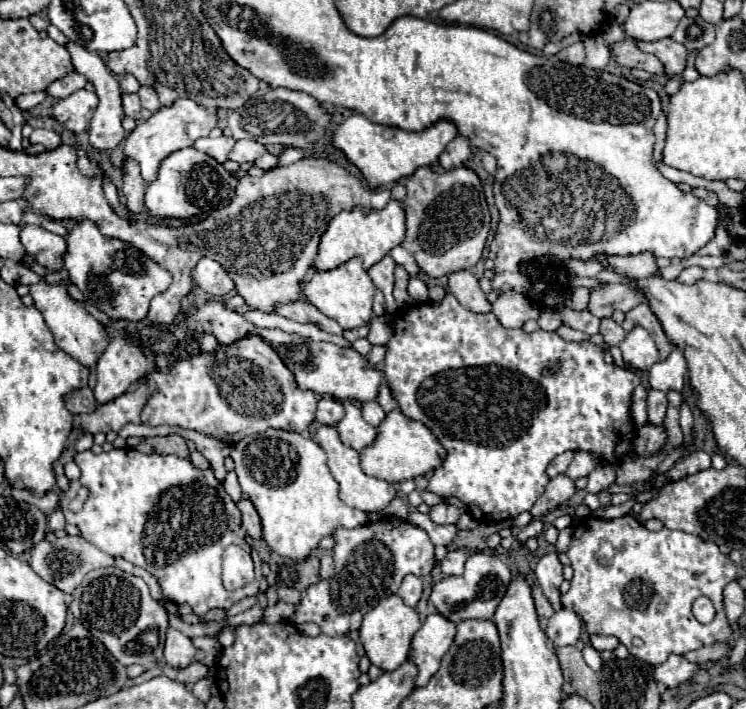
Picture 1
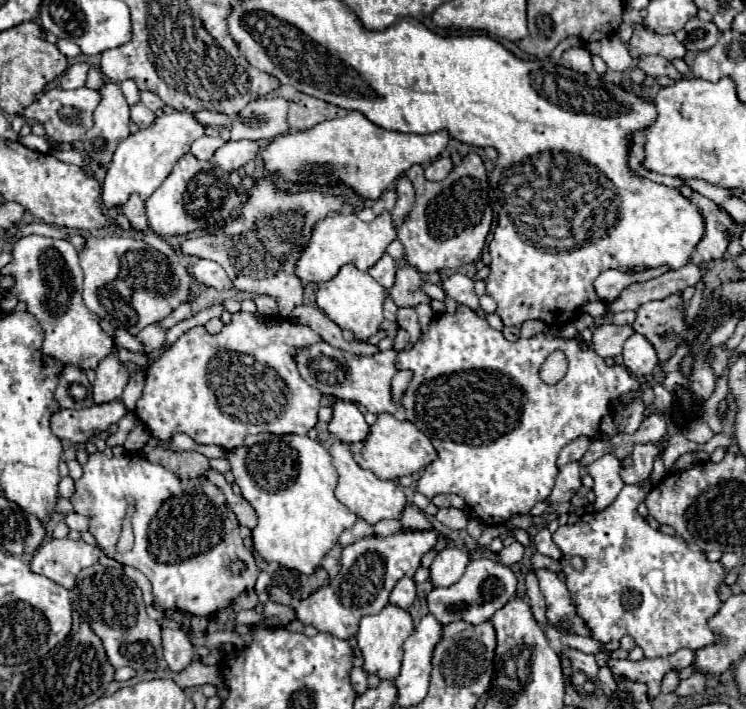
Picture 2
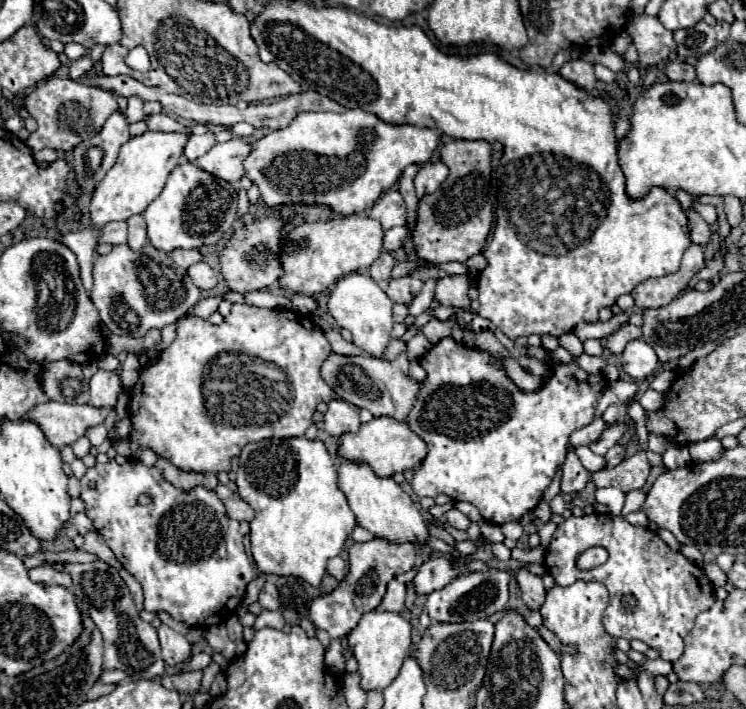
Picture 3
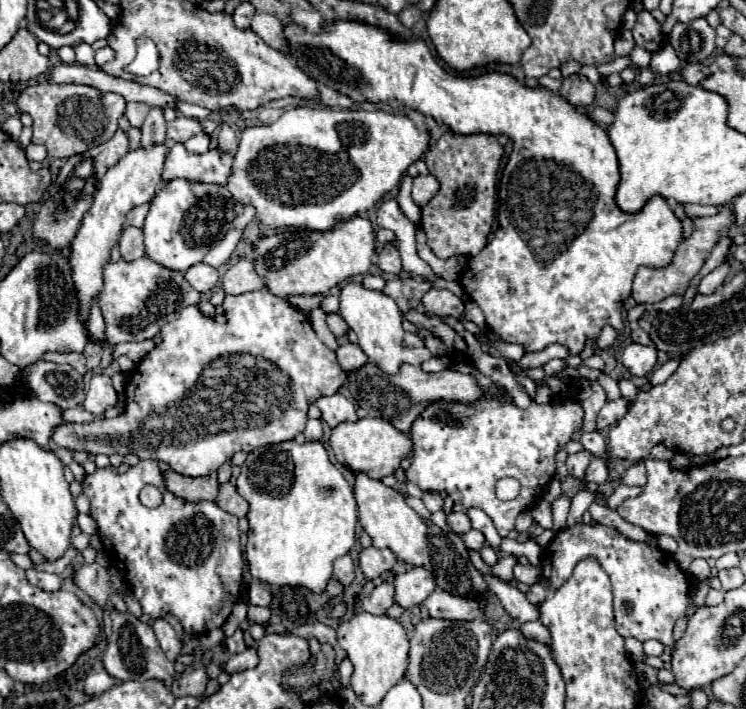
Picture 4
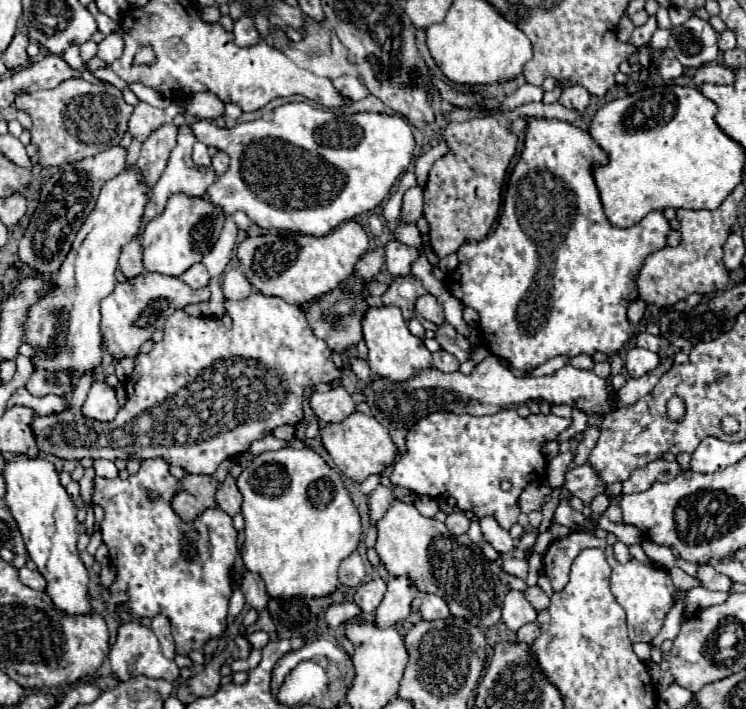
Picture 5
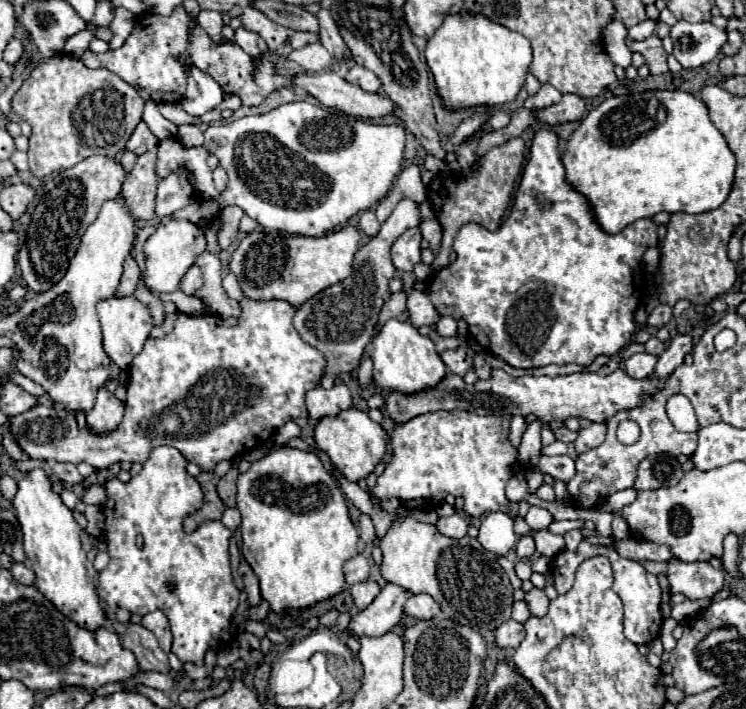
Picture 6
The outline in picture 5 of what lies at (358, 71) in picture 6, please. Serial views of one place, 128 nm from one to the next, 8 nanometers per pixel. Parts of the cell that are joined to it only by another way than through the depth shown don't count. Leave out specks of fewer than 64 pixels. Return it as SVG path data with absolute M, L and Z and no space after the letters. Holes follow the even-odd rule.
M344 74L344 76L340 76L340 78L336 78L334 80L334 84L336 84L336 88L344 94L344 96L348 96L350 100L362 100L362 98L366 98L370 92L368 92L368 88L364 86L364 82L360 80L360 76L352 76L352 74Z

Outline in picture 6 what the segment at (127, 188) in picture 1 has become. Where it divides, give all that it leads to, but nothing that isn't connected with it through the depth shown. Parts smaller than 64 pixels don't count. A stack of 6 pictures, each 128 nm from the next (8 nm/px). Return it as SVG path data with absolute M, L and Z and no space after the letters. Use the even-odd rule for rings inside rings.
M128 256L126 262L124 262L124 274L120 278L120 286L118 286L118 292L116 294L120 298L134 296L138 284L140 284L140 268L138 268L136 260L132 256Z

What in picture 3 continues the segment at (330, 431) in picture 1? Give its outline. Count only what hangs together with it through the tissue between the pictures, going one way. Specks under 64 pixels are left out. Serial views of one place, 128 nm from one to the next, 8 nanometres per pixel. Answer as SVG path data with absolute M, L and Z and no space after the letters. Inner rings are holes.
M344 460L338 468L338 484L340 490L346 494L348 504L356 516L358 526L366 528L374 538L388 540L388 542L412 542L416 546L424 546L430 532L424 524L420 510L414 506L412 498L392 480L392 478L378 478L368 464L348 462Z

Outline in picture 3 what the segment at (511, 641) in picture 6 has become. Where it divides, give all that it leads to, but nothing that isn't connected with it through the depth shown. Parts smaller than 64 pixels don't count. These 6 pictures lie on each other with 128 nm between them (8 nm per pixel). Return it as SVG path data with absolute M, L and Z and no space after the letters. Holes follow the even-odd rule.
M538 626L538 632L540 632L540 636L548 642L548 646L554 650L554 652L564 652L564 646L560 644L560 640L556 640L556 636L548 630L548 628L544 628L544 626Z

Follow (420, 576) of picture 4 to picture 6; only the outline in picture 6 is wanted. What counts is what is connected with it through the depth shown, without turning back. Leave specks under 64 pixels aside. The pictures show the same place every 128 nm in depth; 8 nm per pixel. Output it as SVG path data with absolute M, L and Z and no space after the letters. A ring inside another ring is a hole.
M386 584L384 590L364 610L356 612L348 624L348 632L354 638L382 636L392 630L404 616L406 590L396 584Z

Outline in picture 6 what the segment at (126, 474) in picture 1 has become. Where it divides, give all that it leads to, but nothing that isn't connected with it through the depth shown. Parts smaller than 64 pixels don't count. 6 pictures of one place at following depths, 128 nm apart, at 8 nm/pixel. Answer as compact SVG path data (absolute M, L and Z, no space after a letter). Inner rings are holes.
M158 446L152 450L152 456L144 462L144 468L138 476L134 476L130 482L110 480L106 484L108 500L102 508L106 520L104 520L104 538L108 544L108 566L98 572L98 596L110 606L110 608L126 608L132 614L148 614L154 610L162 610L172 626L174 642L172 652L182 662L192 662L196 666L204 664L204 654L208 650L220 650L224 648L232 638L232 618L238 608L238 596L240 590L234 584L232 568L230 568L230 538L232 530L228 530L222 522L210 520L200 526L200 530L186 534L182 528L182 522L186 516L200 510L204 502L204 494L200 490L200 484L194 476L186 470L188 460L172 446ZM136 538L144 538L144 546L138 548Z

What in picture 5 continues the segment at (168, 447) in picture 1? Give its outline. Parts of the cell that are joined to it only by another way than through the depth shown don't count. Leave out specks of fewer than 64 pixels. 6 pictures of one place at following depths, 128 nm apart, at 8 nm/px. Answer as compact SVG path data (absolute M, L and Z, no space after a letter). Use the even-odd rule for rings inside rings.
M186 476L180 482L182 482L182 492L174 498L172 504L180 520L192 522L204 510L216 506L214 494L218 488L218 480L214 476Z

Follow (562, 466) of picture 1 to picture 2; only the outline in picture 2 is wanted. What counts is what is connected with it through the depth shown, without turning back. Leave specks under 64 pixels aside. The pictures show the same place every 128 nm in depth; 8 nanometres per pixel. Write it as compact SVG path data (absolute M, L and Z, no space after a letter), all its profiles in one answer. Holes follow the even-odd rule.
M588 436L574 438L570 444L566 444L562 448L562 452L558 456L558 466L564 466L564 464L568 464L572 460L580 460L586 454L586 450L588 450L590 444L592 444L592 438L588 438Z

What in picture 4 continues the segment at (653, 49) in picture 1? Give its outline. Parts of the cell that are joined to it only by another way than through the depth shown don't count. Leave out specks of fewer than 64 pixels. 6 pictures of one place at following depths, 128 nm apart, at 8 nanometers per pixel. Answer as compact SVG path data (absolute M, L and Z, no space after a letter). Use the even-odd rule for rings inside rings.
M648 10L638 12L638 22L636 22L632 34L634 34L634 40L640 48L650 48L656 42L658 42L658 48L660 48L662 42L666 42L666 38L662 38L660 24L652 18L652 14Z

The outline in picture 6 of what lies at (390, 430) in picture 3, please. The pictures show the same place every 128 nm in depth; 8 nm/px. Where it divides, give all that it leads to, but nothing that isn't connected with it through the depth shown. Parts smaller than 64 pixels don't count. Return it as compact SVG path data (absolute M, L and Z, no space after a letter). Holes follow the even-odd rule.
M348 408L336 416L324 416L314 424L314 440L320 450L324 450L332 466L350 482L358 482L374 472L376 464L386 452L386 432L384 428L370 420L370 416L358 408Z

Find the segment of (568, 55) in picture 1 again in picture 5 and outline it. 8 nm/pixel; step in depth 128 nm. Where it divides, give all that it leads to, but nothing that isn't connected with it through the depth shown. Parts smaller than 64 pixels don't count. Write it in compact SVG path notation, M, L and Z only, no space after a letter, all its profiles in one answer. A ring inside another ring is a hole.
M580 86L564 88L560 94L560 104L566 108L572 108L572 110L578 110L578 112L586 110L588 102L590 102L590 94Z

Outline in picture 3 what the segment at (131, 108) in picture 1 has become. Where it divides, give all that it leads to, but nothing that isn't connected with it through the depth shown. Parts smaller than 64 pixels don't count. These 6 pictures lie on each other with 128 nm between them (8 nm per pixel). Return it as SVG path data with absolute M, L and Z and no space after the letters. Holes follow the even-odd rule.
M154 114L146 118L146 124L148 124L148 130L154 130L154 132L188 132L188 126L182 120L166 114Z

